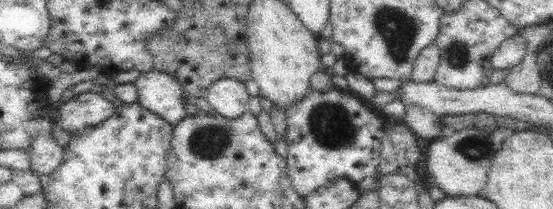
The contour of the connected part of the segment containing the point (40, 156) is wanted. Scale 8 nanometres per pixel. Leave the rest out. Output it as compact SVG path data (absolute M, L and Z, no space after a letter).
M35 136L29 156L31 172L37 176L53 176L64 159L64 150L52 136Z

